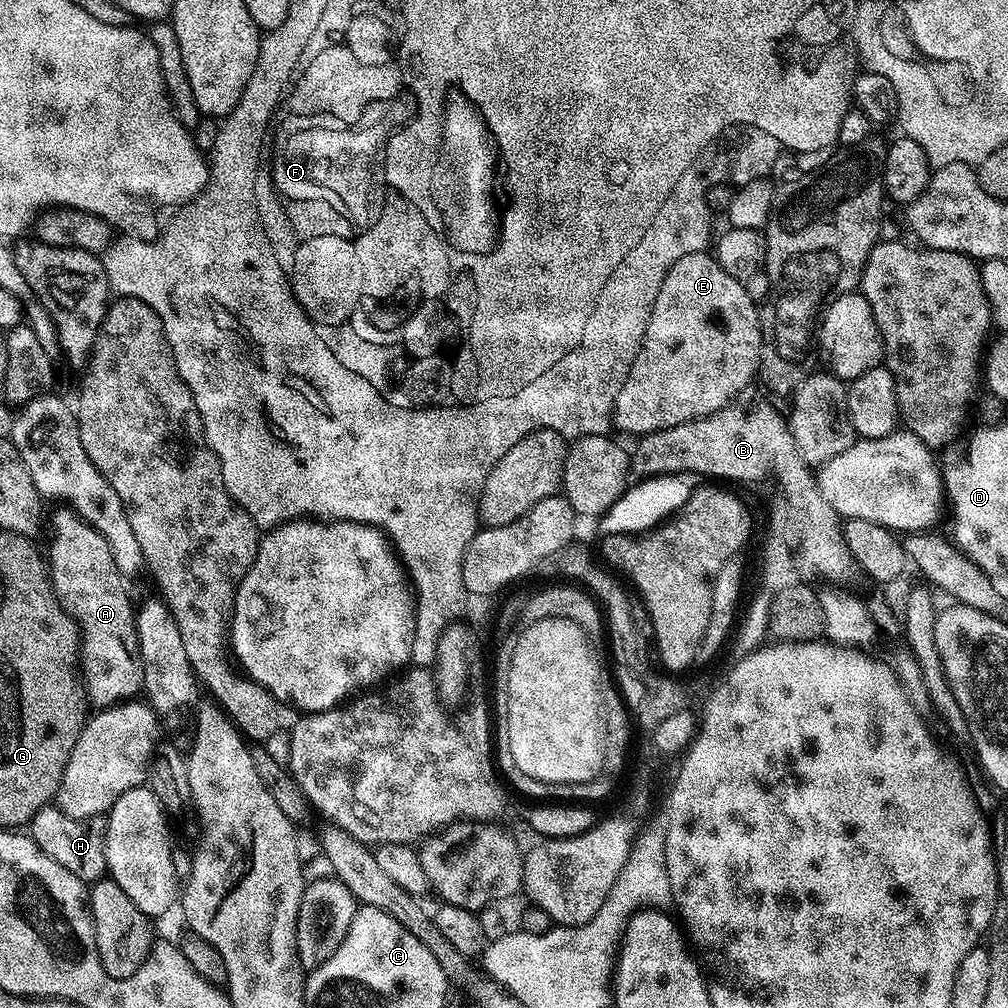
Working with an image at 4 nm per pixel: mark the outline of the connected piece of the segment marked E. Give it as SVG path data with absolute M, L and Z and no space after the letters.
M702 251L678 258L666 278L662 278L662 290L658 290L642 346L634 358L634 366L630 366L630 374L626 374L626 382L622 382L622 390L618 390L612 411L613 425L629 432L632 438L639 438L709 416L733 403L741 395L739 392L757 379L761 319L757 301L750 298L741 281L730 278L718 266L715 255Z

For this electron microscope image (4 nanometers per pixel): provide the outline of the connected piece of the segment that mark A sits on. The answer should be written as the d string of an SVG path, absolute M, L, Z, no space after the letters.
M67 506L57 507L57 512L52 516L52 541L48 544L48 552L46 548L46 567L50 573L50 583L52 585L52 591L57 600L59 600L61 606L64 607L64 611L72 615L72 619L75 620L77 626L80 628L80 650L78 653L78 672L82 677L82 687L84 689L84 695L91 707L96 710L103 708L111 708L114 704L122 704L133 699L132 696L136 691L141 691L142 688L142 665L140 663L140 645L136 643L136 617L134 615L134 603L128 597L128 592L124 589L126 584L125 577L121 576L116 571L114 566L114 560L110 554L110 548L106 546L106 540L102 538L100 534L92 526L90 526L77 512L72 511Z

